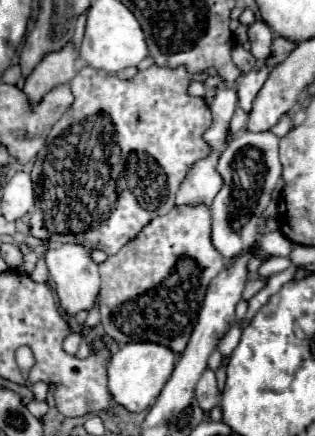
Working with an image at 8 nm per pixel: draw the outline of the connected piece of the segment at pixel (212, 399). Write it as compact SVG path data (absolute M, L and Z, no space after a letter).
M210 367L202 373L200 381L196 383L196 399L198 399L200 407L204 409L204 413L208 413L212 407L216 407L220 403L220 393L216 387L216 375Z

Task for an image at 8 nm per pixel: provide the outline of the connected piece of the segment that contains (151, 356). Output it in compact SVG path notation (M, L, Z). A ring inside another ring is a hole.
M126 343L126 345L122 345L120 351L116 351L110 357L110 363L108 363L108 391L114 399L114 403L126 407L128 411L148 409L160 395L168 377L172 375L176 359L178 359L178 355L174 355L174 351L170 351L170 347L162 347L160 343Z

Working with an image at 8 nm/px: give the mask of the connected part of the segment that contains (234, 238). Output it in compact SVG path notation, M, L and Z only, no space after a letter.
M242 131L240 137L232 139L226 151L218 157L218 173L224 179L222 189L214 197L210 205L212 211L212 243L224 259L234 259L242 255L242 251L250 251L254 243L260 239L258 219L266 215L266 209L272 201L272 191L276 189L276 181L282 175L282 163L278 157L278 143L272 131Z

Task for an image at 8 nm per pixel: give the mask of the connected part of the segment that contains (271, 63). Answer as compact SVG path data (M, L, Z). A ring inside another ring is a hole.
M276 37L272 41L272 53L270 53L270 59L268 59L268 67L276 67L278 63L282 63L294 47L296 45L290 43L290 41L286 41L284 37Z

